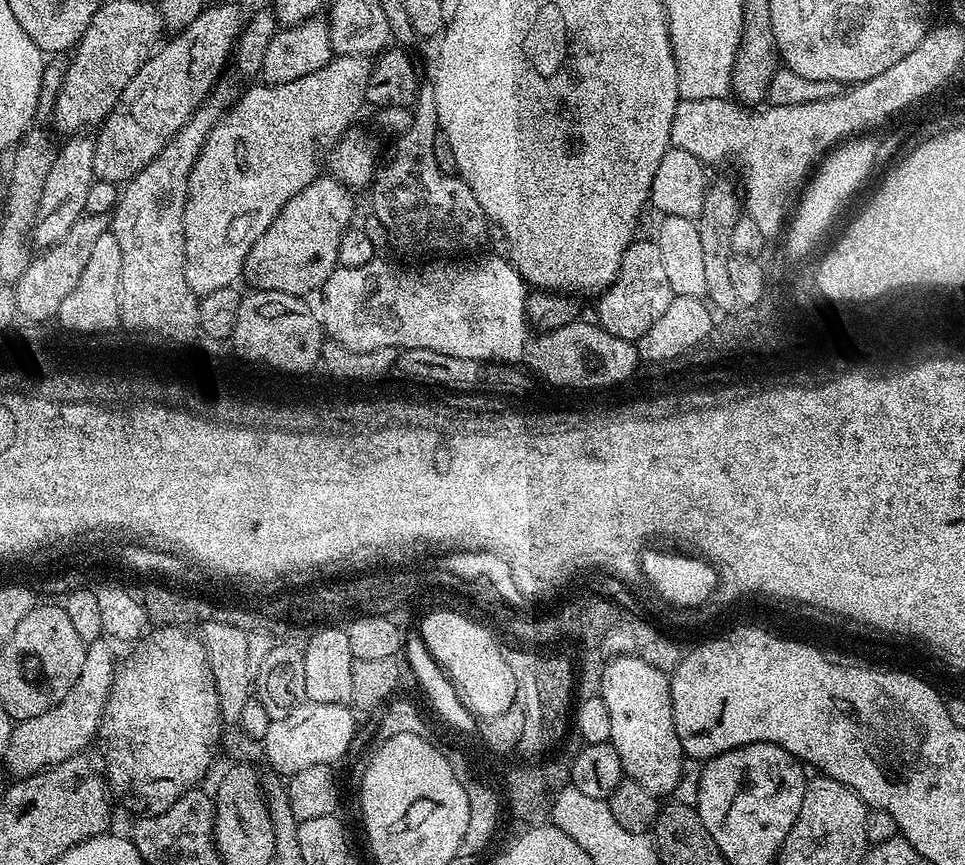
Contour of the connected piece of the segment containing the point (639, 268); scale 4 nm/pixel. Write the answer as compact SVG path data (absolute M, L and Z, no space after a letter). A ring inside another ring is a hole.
M633 239L620 263L620 272L615 282L605 288L600 300L600 327L607 330L610 335L623 340L637 341L666 314L666 306L670 306L673 290L670 278L666 278L666 265L662 262L662 254L658 246L651 239Z

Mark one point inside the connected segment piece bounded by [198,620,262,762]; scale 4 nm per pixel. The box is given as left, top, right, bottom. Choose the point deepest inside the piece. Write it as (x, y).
(227, 650)

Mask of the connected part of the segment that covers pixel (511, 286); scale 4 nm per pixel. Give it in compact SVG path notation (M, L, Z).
M500 254L487 255L461 259L464 260L461 264L456 258L436 258L431 262L420 262L417 268L403 268L381 258L373 258L366 262L366 266L338 266L322 289L322 327L331 339L354 351L374 351L379 347L399 350L425 348L454 354L454 358L483 360L505 366L519 365L528 348L530 333L528 316L524 313L529 289L511 259Z

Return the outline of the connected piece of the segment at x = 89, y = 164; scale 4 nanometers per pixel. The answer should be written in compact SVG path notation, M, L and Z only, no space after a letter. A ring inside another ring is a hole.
M72 134L67 137L68 140L64 145L55 149L53 166L50 168L50 174L43 183L41 201L37 204L36 221L33 224L31 243L37 244L37 249L43 250L57 244L78 222L80 216L85 215L84 207L86 206L86 193L90 190L93 180L96 179L94 174L94 150L96 141L88 134Z

